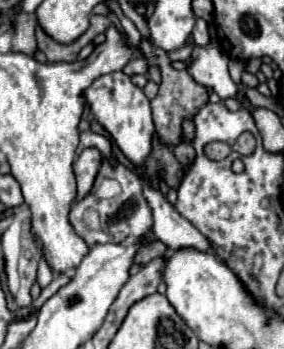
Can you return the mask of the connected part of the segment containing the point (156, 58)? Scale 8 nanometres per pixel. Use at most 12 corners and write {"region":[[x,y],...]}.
{"region":[[145,39],[139,53],[161,69],[151,101],[157,135],[181,143],[181,119],[207,103],[207,89],[177,71]]}

